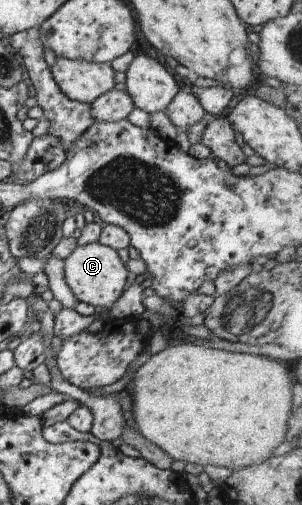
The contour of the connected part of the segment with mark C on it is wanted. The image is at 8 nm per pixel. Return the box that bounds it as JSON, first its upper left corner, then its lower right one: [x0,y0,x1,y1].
[63,241,128,307]

